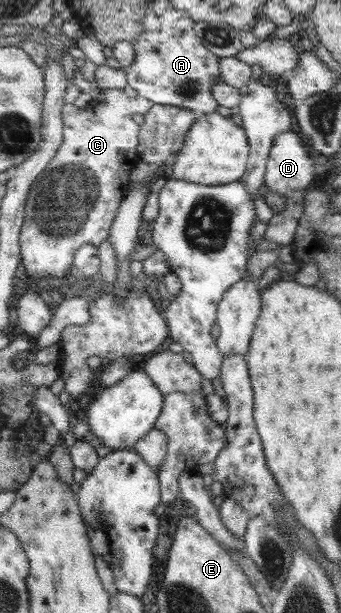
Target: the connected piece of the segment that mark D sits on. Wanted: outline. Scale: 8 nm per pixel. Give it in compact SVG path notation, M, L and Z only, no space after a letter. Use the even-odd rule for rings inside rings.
M287 130L276 134L265 162L262 190L267 189L284 197L293 190L306 189L310 186L314 166L302 143L300 137L293 131Z

